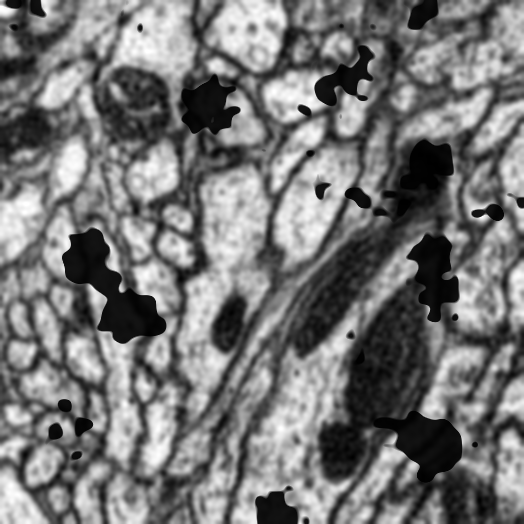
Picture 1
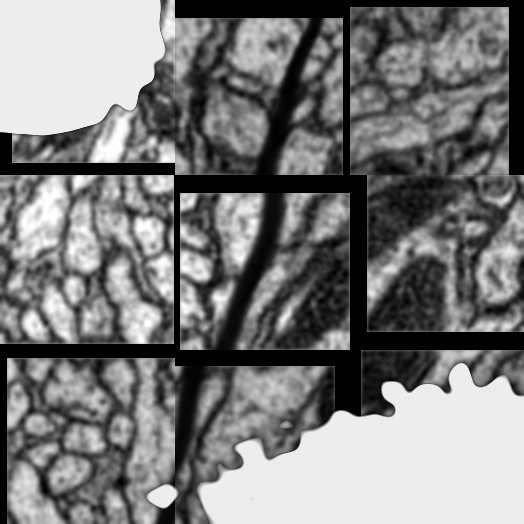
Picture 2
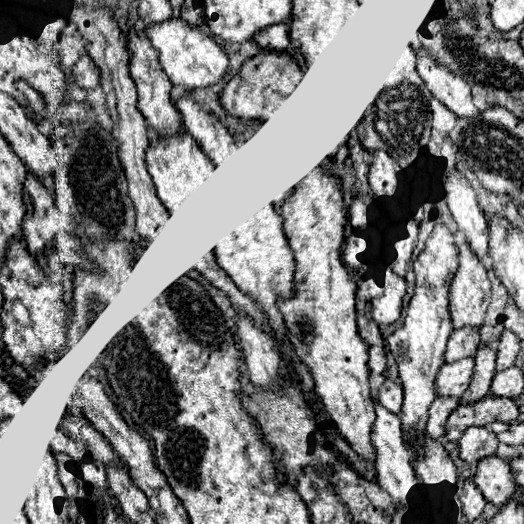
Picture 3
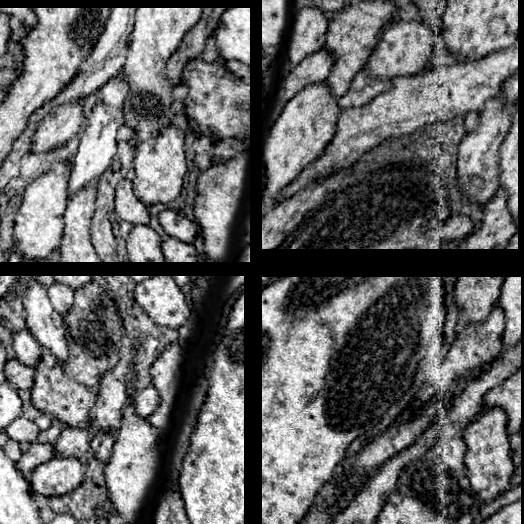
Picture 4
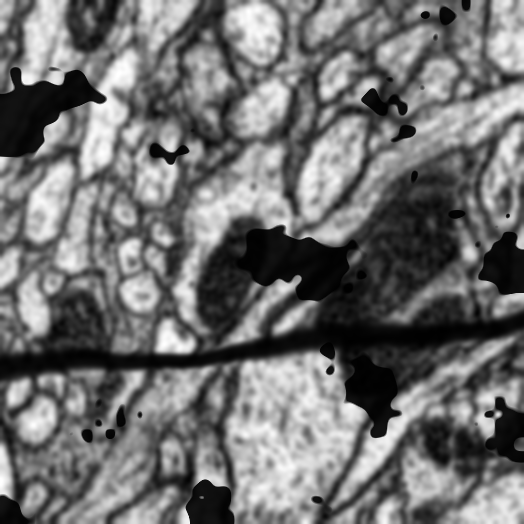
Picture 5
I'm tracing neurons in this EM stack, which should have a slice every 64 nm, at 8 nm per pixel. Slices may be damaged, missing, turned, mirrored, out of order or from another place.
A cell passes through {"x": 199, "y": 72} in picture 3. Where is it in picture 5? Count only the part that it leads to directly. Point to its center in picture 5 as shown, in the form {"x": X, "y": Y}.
{"x": 268, "y": 107}

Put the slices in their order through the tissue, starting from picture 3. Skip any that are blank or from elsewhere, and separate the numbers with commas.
3, 1, 2, 4, 5

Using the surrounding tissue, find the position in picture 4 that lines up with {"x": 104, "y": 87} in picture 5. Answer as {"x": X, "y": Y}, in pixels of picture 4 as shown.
{"x": 102, "y": 94}

